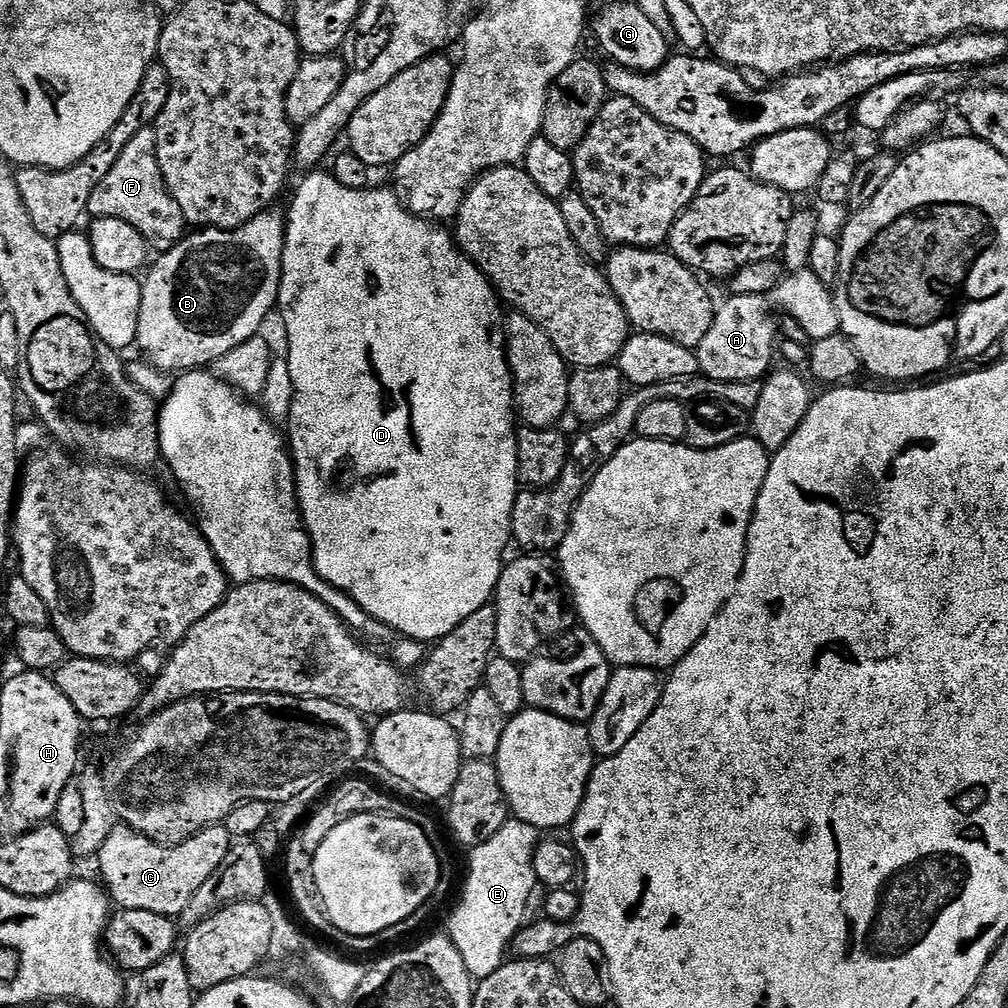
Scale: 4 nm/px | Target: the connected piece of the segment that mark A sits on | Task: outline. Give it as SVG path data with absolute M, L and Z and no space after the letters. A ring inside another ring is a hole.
M812 270L802 272L794 272L785 275L781 279L780 284L773 292L767 296L733 296L727 297L728 301L717 307L716 317L710 326L710 330L706 333L706 338L702 338L702 342L694 350L698 362L700 363L700 372L708 376L711 380L721 380L722 382L742 382L743 380L760 380L773 367L772 356L774 360L774 341L778 336L778 324L772 320L772 308L781 308L781 313L793 316L806 330L806 334L810 334L813 340L821 340L822 338L830 338L840 332L840 323L838 322L838 314L836 313L836 304L832 300L832 292L812 273Z

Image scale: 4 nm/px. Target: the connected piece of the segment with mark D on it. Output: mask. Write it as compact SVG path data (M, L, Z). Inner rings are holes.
M312 170L312 171L309 171L309 172L308 172L308 173L307 173L307 175L305 175L305 176L308 176L308 177L306 177L306 178L305 178L305 180L304 180L304 181L302 181L302 182L301 182L301 184L300 184L300 189L298 189L298 190L297 190L297 192L296 192L296 197L294 197L294 198L293 198L293 200L292 200L292 209L290 209L290 210L289 210L289 209L287 209L287 212L286 212L286 231L285 231L285 233L284 233L284 257L283 257L283 258L282 258L282 278L281 278L281 279L280 279L280 298L279 298L279 301L278 301L278 316L279 316L279 312L280 312L280 316L281 316L281 318L282 318L282 319L284 319L284 332L285 332L285 334L286 334L286 335L288 335L288 353L286 353L286 359L287 359L287 362L288 362L288 369L289 369L289 370L290 370L290 382L294 382L294 406L293 406L293 407L292 407L292 409L291 409L291 410L290 410L290 414L289 414L289 415L288 415L288 423L287 423L287 425L286 425L286 439L287 439L287 441L288 441L288 447L289 447L289 449L290 449L290 451L291 451L291 453L292 453L292 464L293 464L293 466L295 466L295 468L296 468L296 501L297 501L297 502L298 502L298 503L299 503L299 504L300 504L300 518L301 518L301 520L303 520L303 522L304 522L304 528L305 528L305 530L307 530L307 531L308 531L308 536L309 536L309 537L310 537L310 539L311 539L311 540L312 540L312 567L313 567L313 568L315 568L315 570L316 570L316 572L317 572L317 574L319 574L319 575L320 575L320 577L322 577L322 579L323 579L323 580L325 580L325 581L326 581L326 582L327 582L327 584L329 584L329 585L330 585L330 586L334 586L334 587L335 587L335 588L336 588L336 589L337 589L337 590L338 590L338 591L339 591L339 592L345 592L345 593L346 593L346 594L347 594L347 596L349 596L349 598L350 598L350 599L351 599L351 600L353 600L353 602L354 602L354 603L355 603L355 604L356 604L356 605L357 605L357 606L359 606L359 608L360 608L360 609L361 609L361 610L363 610L363 612L364 612L364 613L365 613L365 614L367 614L367 615L368 615L368 616L372 616L372 617L373 617L373 618L375 618L375 619L376 619L376 620L377 620L377 621L378 621L378 622L382 622L382 623L383 623L383 624L385 624L385 625L386 625L386 626L390 626L390 627L391 627L391 628L392 628L392 631L393 631L393 633L396 633L396 634L399 634L399 635L400 635L400 636L401 636L401 637L404 637L404 638L407 638L407 639L409 639L409 640L419 640L419 641L421 641L421 642L435 642L435 641L438 641L438 640L441 640L441 638L443 638L443 637L444 637L444 636L449 636L449 635L450 635L450 633L452 633L452 631L453 631L453 630L454 630L454 629L456 629L456 627L458 627L458 625L460 625L460 624L461 624L461 623L462 623L462 622L466 622L466 618L470 618L470 614L474 614L474 610L482 610L482 606L486 606L486 605L487 605L487 604L489 604L489 603L490 603L490 601L491 601L491 600L492 600L492 599L493 599L493 597L495 597L495 595L496 595L496 587L497 587L497 586L498 586L498 582L499 582L499 581L500 581L500 575L501 575L501 574L502 574L502 570L503 570L503 569L504 569L504 565L505 565L505 563L506 563L506 555L505 555L505 556L504 556L504 551L506 551L506 550L507 550L507 548L508 548L508 544L509 544L509 548L510 548L510 545L511 545L511 544L512 544L512 543L513 543L513 538L512 538L512 515L513 515L513 514L514 514L514 502L515 502L515 501L516 501L516 493L517 493L517 491L518 491L518 454L517 454L517 453L516 453L516 438L517 438L517 435L518 435L518 420L517 420L517 417L516 417L516 416L515 416L515 415L514 415L514 397L513 397L513 395L512 395L512 375L511 375L511 374L510 374L510 370L509 370L509 369L508 369L508 359L507 359L507 358L506 358L506 350L505 350L505 349L504 349L504 325L503 325L503 323L502 323L502 315L501 315L501 316L500 316L500 308L501 308L501 309L502 309L502 301L501 301L501 299L500 299L500 297L499 297L499 296L497 296L497 294L496 294L496 290L495 290L495 288L493 288L493 287L492 287L492 282L491 282L491 281L490 281L490 280L487 280L487 278L485 278L485 276L484 276L484 275L483 275L483 274L482 274L482 270L481 270L481 269L480 269L480 268L479 268L479 267L478 267L478 266L477 266L477 265L476 265L476 264L475 264L475 262L474 262L474 261L472 261L472 260L469 260L469 259L468 259L468 257L467 257L467 256L465 256L465 255L464 255L464 253L463 253L463 252L461 252L461 251L460 251L460 249L459 249L459 248L457 248L457 246L456 246L456 242L455 242L455 239L454 239L454 236L453 236L453 233L452 233L452 232L451 232L451 231L449 231L449 229L448 229L448 232L447 232L447 230L446 230L446 229L444 229L444 228L447 228L447 227L444 227L444 226L441 226L441 225L440 225L440 224L439 224L439 223L436 223L436 222L433 222L433 221L430 221L430 220L421 220L421 219L420 219L420 217L418 217L418 216L416 216L416 215L414 215L414 214L413 214L413 213L412 213L412 212L409 212L409 211L408 211L408 209L407 209L407 208L405 208L405 207L404 207L404 205L403 205L403 203L402 203L402 201L401 201L401 199L400 199L400 197L399 197L399 196L397 196L397 195L396 195L396 193L395 193L395 191L392 191L392 190L389 190L389 189L388 189L388 192L387 192L387 190L386 190L386 189L384 189L384 188L379 188L379 186L373 186L373 187L370 187L370 188L363 188L363 189L362 189L362 190L350 190L350 189L349 189L349 188L347 188L347 187L346 187L346 186L342 186L342 185L341 185L341 184L339 184L339 183L338 183L338 181L336 181L336 179L335 179L335 178L334 178L334 177L332 177L332 175L330 175L330 174L329 174L329 173L328 173L328 172L327 172L327 171L324 171L324 172L320 172L320 171L324 171L324 170Z

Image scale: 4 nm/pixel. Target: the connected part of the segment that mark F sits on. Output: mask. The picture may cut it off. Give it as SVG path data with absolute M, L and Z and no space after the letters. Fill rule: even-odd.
M155 127L138 130L138 134L134 134L134 139L127 144L126 150L122 150L118 162L114 162L110 174L106 174L106 178L102 178L98 185L98 190L94 190L87 215L92 218L122 218L122 222L130 222L130 226L134 226L134 230L142 234L144 241L155 251L157 248L157 253L160 254L169 252L175 244L184 239L184 215L182 210L178 210L178 202L174 202L158 166Z

